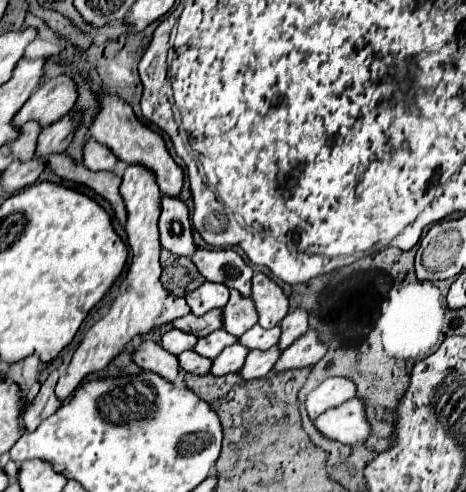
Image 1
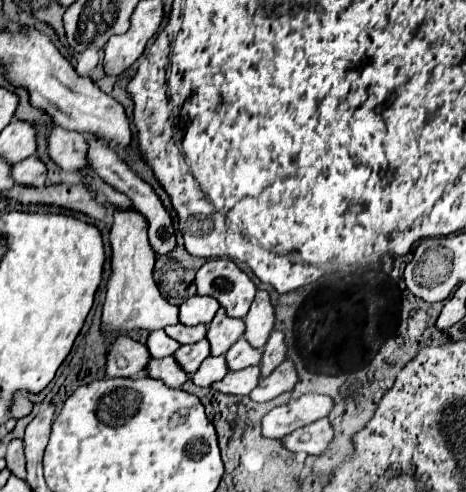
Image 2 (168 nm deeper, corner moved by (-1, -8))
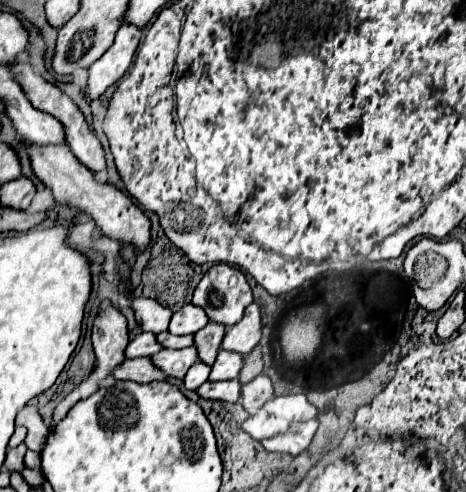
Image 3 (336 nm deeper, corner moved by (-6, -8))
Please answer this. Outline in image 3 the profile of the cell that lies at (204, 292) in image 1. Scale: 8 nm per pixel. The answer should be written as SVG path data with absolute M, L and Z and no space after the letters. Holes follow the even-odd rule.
M186 304L180 312L176 312L172 316L172 322L170 322L168 330L172 334L196 334L208 322L210 322L210 318L206 316L204 308L200 308L196 304Z

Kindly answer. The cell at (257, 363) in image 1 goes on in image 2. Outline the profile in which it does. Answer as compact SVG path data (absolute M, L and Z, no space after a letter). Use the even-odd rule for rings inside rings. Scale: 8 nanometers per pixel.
M259 366L243 368L239 372L229 372L223 380L215 382L213 388L231 396L247 396L259 384Z

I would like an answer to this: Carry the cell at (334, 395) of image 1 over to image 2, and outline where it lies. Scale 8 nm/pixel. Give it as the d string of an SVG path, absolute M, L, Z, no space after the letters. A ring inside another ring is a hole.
M303 394L299 398L291 398L287 404L281 404L269 410L261 418L261 434L265 438L283 438L297 428L303 428L319 418L325 418L333 406L329 396L319 394Z

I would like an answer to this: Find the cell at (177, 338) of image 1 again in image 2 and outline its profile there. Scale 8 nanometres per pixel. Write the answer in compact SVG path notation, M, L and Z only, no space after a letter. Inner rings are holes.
M157 330L157 332L151 332L149 338L147 338L147 350L151 352L151 358L163 358L163 356L171 356L179 344L171 338L167 338L167 334L163 330Z

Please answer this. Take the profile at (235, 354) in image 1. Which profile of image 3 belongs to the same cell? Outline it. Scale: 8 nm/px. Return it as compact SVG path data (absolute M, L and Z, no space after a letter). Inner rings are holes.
M198 360L198 362L188 370L188 374L184 376L184 384L186 384L186 388L190 388L190 390L200 388L200 386L208 380L210 370L212 370L212 368L210 368L208 364L204 364L202 360Z

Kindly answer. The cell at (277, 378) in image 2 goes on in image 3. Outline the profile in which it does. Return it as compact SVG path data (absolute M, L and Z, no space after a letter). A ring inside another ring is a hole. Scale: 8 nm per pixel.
M262 374L242 386L242 404L250 414L256 414L274 396L276 394L272 388L272 380L266 374Z

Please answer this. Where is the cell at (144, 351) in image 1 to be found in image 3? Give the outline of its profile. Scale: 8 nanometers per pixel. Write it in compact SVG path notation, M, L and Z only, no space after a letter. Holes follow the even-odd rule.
M102 302L100 314L96 316L94 328L92 328L92 344L94 344L94 352L96 352L96 368L94 368L94 372L92 372L80 386L76 386L76 388L56 406L56 410L54 410L54 422L62 420L64 414L66 414L78 400L82 400L82 398L86 398L88 394L96 392L96 390L98 390L98 382L102 382L106 376L110 376L110 374L126 360L126 346L128 346L128 342L130 342L130 338L128 338L126 318L124 318L112 304Z

